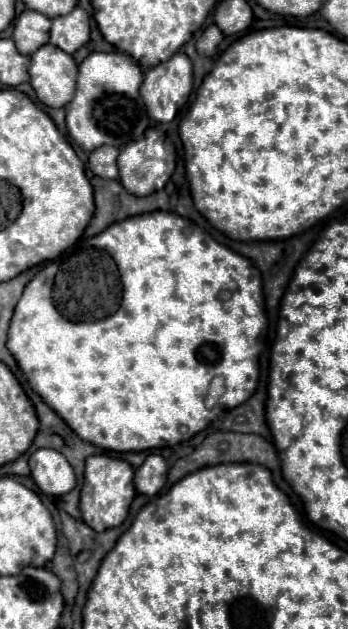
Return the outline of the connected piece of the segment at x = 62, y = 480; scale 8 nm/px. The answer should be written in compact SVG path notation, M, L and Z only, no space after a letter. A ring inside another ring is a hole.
M39 448L29 456L31 476L39 490L49 496L63 496L75 488L75 472L67 458L53 448Z

